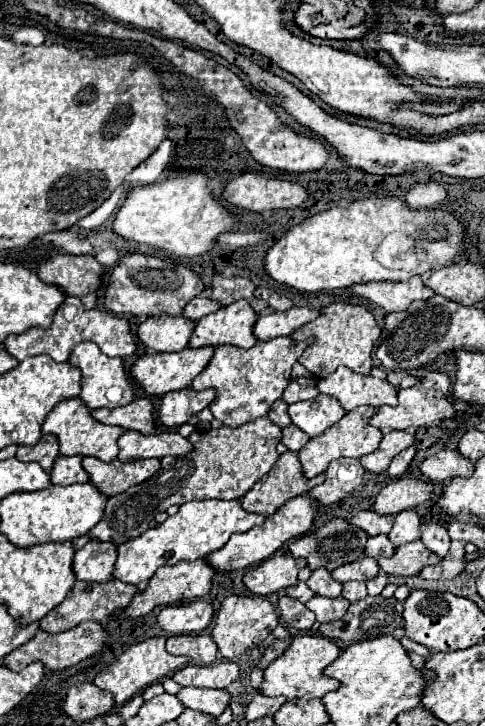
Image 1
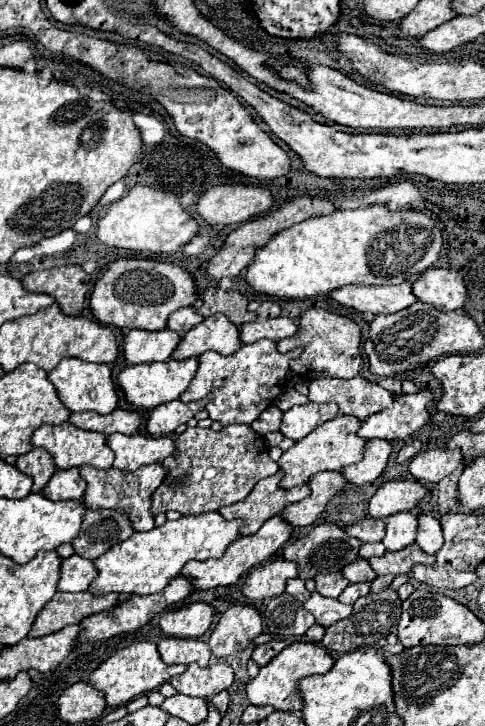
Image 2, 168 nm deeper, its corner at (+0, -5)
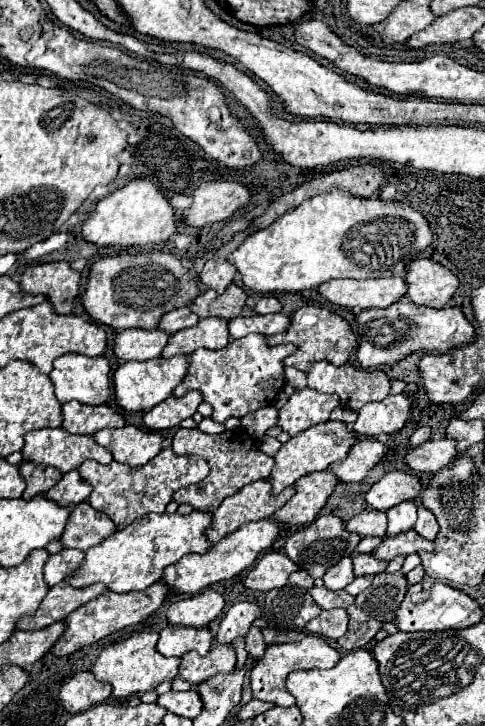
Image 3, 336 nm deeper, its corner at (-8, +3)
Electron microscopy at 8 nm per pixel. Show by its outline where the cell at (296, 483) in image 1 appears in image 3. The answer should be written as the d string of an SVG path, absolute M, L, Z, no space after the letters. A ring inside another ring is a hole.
M260 480L244 486L232 498L226 498L220 508L212 514L212 524L206 530L210 544L216 544L220 538L238 530L244 522L256 522L270 518L278 508L284 506L294 494L294 488L288 486L278 496L270 496L270 482Z

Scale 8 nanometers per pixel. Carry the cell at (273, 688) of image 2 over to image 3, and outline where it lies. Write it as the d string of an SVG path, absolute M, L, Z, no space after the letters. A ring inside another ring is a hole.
M308 634L300 642L292 644L268 644L264 656L258 660L258 664L252 668L250 678L252 678L252 694L256 700L272 702L274 706L294 706L294 698L286 692L286 676L292 670L312 670L312 668L332 668L340 660L340 654L322 638Z

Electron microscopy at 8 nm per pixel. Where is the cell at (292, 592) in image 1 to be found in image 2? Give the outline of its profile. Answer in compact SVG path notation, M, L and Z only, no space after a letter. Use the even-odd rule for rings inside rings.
M294 578L292 582L288 582L286 592L288 592L288 594L292 594L292 596L294 596L296 600L300 600L300 602L306 602L306 600L310 598L310 592L306 590L306 586L304 586L304 580L302 580L302 578Z

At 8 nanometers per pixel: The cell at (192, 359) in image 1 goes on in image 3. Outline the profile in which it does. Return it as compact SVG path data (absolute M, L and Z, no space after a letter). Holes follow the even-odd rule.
M172 356L172 358L154 358L148 362L128 362L120 364L114 372L114 396L116 404L126 412L144 412L154 408L158 402L164 402L172 396L172 390L178 386L180 378L188 370L186 356Z

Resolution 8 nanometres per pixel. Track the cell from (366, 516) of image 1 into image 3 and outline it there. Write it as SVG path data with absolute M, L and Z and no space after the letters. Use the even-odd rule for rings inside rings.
M364 510L346 522L346 530L356 532L362 538L364 536L384 538L386 536L386 514L378 510Z

